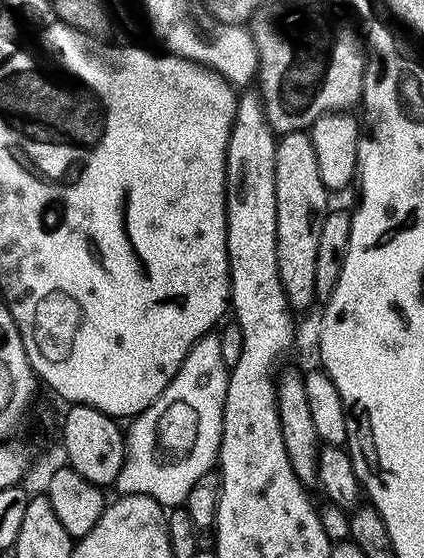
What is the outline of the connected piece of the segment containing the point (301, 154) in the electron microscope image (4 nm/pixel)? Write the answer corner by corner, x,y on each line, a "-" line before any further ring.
306,130
288,131
275,144
275,245
279,280
292,308
307,307
317,299
314,287
320,222
328,210
329,192
317,173
311,136

